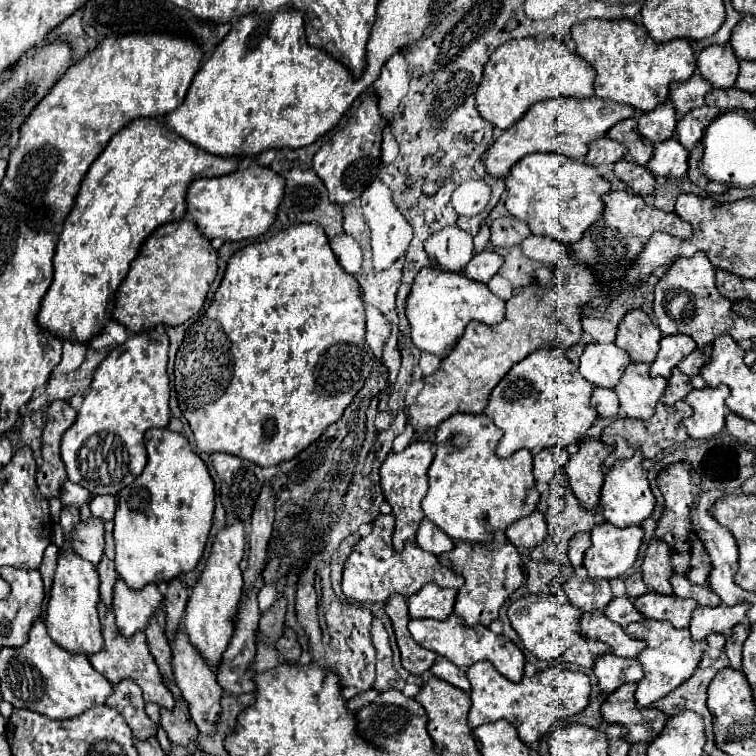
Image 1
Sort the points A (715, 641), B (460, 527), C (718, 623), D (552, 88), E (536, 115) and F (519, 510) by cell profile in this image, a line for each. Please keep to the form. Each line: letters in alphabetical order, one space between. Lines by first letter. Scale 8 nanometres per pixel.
A
B F
C
D
E

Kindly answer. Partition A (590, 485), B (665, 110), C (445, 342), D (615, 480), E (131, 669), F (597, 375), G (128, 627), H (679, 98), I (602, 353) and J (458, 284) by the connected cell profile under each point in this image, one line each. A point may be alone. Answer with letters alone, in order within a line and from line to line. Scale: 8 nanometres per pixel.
A
B
C J
D
E
F I
G
H

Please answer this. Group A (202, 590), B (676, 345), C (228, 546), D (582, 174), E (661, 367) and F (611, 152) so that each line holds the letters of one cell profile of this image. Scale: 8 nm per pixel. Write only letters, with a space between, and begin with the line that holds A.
A C
B E
D
F

